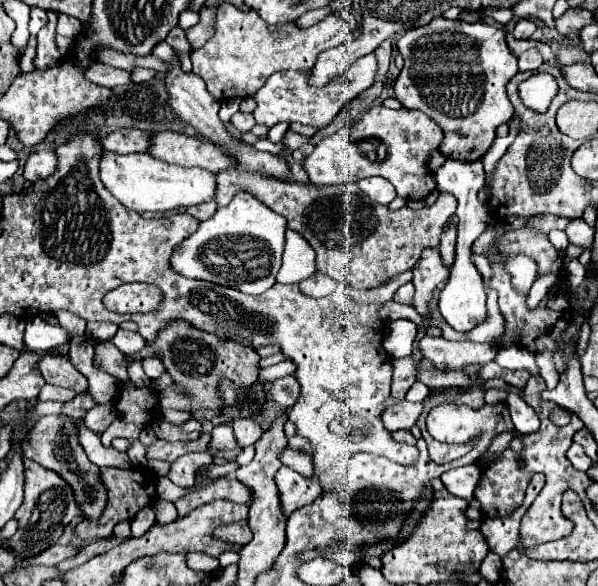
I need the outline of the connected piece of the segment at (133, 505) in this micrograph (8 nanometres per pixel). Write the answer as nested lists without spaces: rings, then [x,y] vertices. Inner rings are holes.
[[[100,469],[100,477],[104,483],[110,483],[108,489],[108,505],[106,511],[102,513],[102,517],[98,521],[86,521],[82,519],[76,525],[76,535],[82,539],[106,539],[112,535],[112,529],[116,523],[132,519],[140,509],[144,509],[146,505],[150,505],[156,499],[156,479],[152,473],[142,473],[140,469],[130,469],[130,471],[120,471],[120,469]]]

